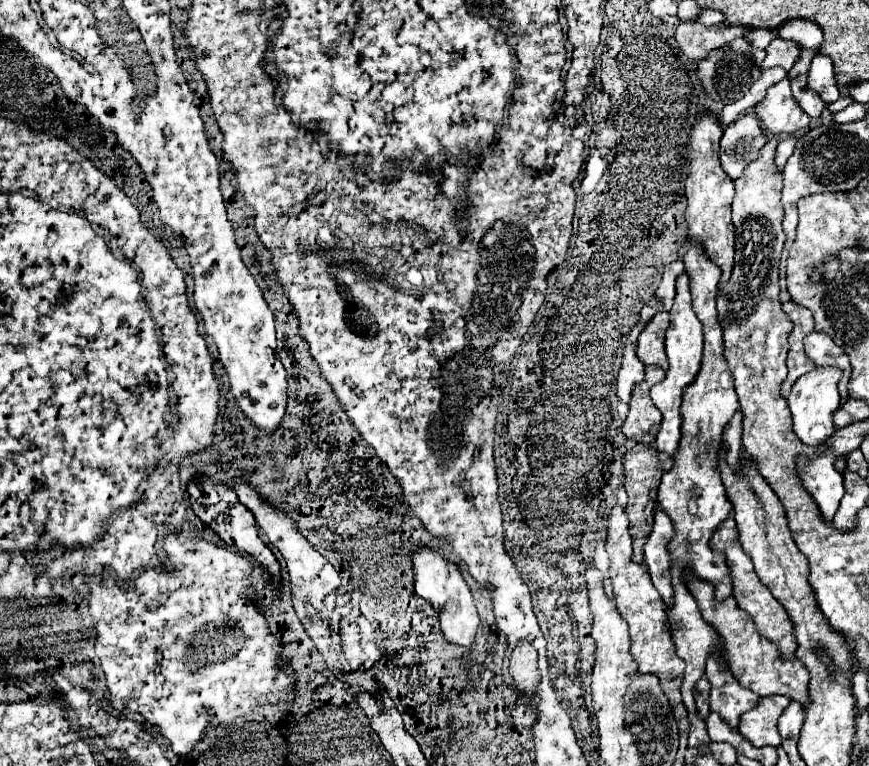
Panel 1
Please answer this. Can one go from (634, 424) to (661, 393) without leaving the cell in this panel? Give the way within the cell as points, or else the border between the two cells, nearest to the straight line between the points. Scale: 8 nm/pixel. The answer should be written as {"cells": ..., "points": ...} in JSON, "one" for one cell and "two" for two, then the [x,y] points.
{"cells":"two","points":[[654,444],[661,428],[662,413],[655,407],[650,391],[653,385],[665,379],[666,372]]}

